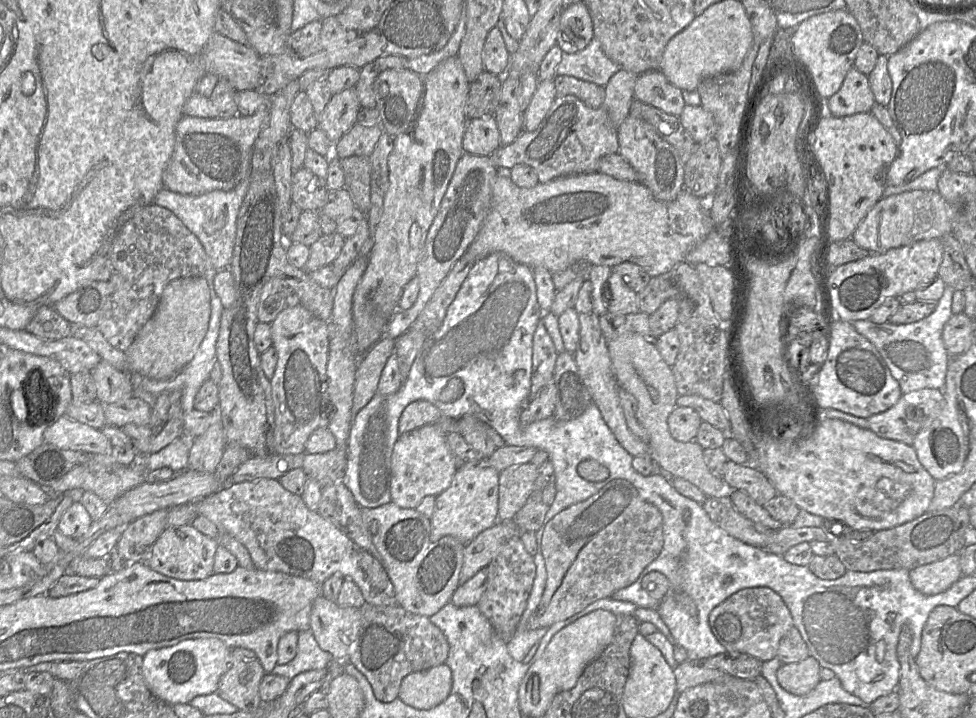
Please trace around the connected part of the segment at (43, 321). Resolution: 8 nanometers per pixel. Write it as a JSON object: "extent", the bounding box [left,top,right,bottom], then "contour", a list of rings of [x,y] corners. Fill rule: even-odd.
{"extent":[26,305,71,340],"contour":[[[52,305],[41,306],[26,329],[37,337],[59,340],[71,335],[71,323]]]}

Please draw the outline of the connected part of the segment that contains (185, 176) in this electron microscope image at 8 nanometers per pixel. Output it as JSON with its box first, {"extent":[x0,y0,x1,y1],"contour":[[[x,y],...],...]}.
{"extent":[163,107,270,195],"contour":[[[269,107],[253,115],[230,118],[200,118],[183,115],[175,127],[175,146],[163,172],[164,187],[185,195],[234,189],[251,171],[254,144],[270,117]]]}

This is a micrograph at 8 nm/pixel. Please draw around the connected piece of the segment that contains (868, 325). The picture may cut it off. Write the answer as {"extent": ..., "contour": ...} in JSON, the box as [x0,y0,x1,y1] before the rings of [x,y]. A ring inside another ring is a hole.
{"extent":[853,285,955,394],"contour":[[[946,285],[936,309],[929,316],[909,324],[874,323],[871,319],[853,322],[856,331],[867,338],[879,351],[892,376],[899,382],[902,394],[923,388],[941,389],[943,392],[951,356],[947,352],[942,333],[953,315],[952,298],[955,289]]]}

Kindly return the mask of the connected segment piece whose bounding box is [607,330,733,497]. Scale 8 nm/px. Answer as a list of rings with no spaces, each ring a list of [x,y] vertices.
[[[633,330],[607,341],[612,368],[619,387],[637,400],[637,417],[648,434],[651,458],[658,470],[670,477],[679,477],[697,486],[707,497],[723,497],[732,488],[708,469],[703,456],[704,449],[696,441],[680,442],[674,439],[668,428],[668,416],[674,410],[679,396],[672,368],[664,361],[654,339],[646,338]]]

